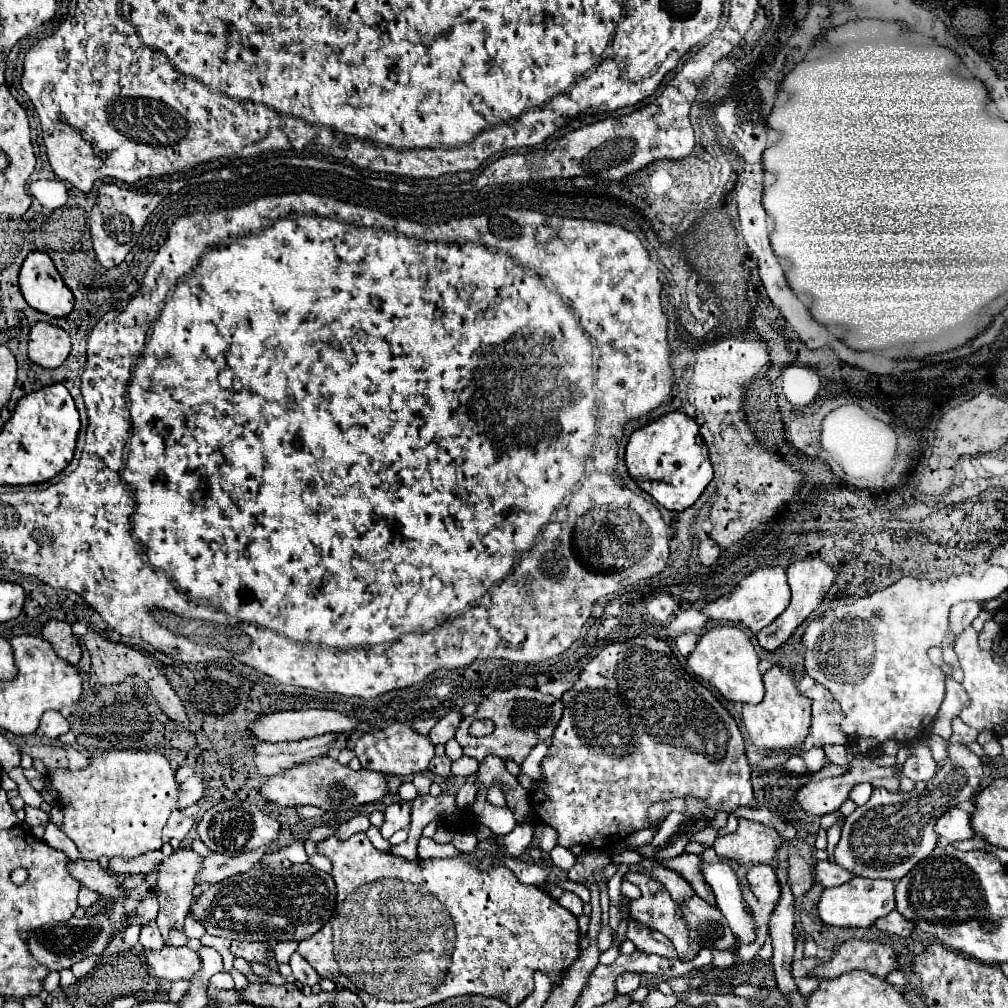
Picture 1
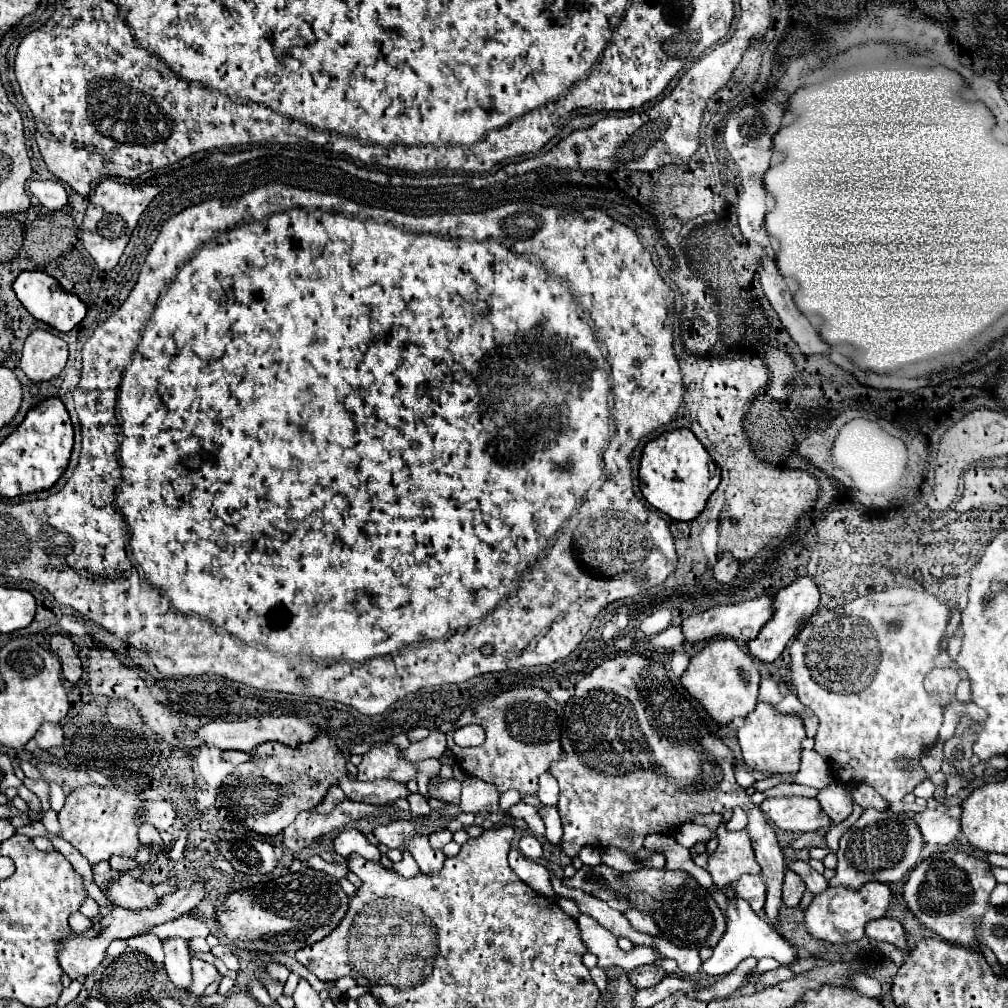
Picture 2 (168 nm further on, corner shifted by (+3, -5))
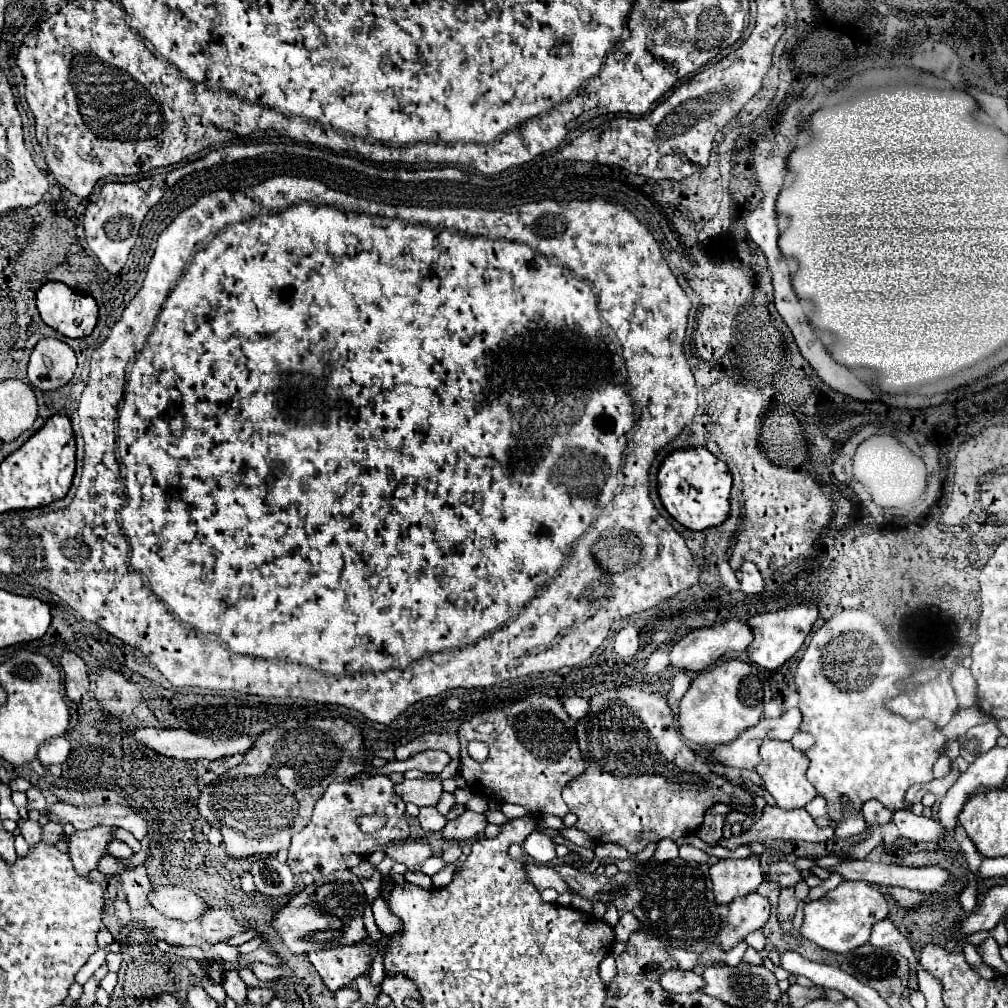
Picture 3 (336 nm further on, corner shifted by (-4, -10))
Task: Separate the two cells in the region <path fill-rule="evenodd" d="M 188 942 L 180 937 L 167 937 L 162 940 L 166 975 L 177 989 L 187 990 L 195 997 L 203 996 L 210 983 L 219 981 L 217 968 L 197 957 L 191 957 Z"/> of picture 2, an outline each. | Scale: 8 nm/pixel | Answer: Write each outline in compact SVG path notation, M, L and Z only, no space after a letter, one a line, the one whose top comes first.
M167 937L162 940L164 949L164 963L166 975L177 989L187 990L192 981L191 955L188 942L180 937Z
M195 956L190 959L190 964L192 967L192 981L188 988L189 993L195 995L195 997L203 996L208 985L219 981L221 976L214 965L207 962L205 963L205 961L201 961L201 959Z

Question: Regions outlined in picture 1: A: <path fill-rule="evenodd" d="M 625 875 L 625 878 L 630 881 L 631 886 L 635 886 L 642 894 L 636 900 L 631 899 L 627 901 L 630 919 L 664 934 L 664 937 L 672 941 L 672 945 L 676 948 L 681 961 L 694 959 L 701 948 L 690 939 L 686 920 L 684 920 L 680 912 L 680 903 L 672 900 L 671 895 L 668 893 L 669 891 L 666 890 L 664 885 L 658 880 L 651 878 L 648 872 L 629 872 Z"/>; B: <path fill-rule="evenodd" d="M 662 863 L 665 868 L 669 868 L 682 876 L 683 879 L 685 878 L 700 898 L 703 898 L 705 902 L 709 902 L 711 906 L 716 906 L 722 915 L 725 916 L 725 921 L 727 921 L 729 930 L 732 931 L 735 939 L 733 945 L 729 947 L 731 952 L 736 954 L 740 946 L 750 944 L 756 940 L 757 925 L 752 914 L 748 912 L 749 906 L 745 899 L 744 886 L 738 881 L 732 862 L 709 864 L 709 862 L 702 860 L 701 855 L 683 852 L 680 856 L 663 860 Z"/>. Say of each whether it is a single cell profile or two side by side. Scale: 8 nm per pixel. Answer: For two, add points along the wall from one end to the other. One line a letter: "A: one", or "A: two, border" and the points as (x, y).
A: one
B: two, border (702, 860), (699, 863), (700, 872), (711, 888), (716, 905)

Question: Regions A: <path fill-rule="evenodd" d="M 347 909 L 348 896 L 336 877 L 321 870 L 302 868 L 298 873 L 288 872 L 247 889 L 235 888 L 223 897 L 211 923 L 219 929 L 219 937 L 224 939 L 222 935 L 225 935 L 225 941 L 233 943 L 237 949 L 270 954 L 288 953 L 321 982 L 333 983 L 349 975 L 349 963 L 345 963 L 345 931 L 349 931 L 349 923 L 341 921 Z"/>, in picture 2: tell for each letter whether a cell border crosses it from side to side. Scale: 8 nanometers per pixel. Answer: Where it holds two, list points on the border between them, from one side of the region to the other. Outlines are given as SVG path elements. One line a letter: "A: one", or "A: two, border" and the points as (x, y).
A: two, border (340, 920), (323, 938), (302, 946), (293, 955)

